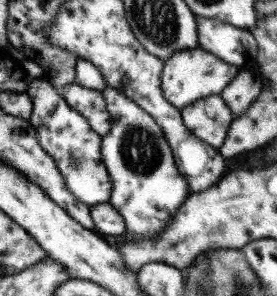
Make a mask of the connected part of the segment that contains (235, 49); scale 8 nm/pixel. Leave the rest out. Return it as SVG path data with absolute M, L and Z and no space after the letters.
M197 16L199 48L216 55L225 63L243 67L257 55L257 41L250 30Z

